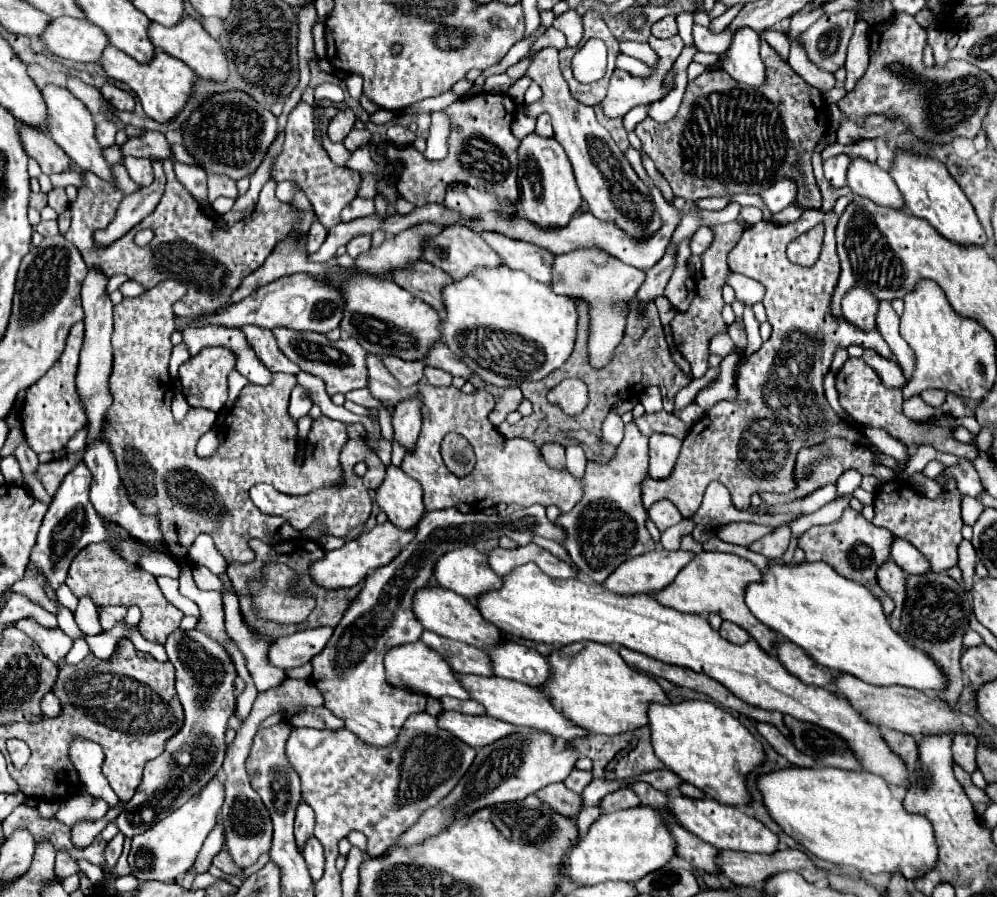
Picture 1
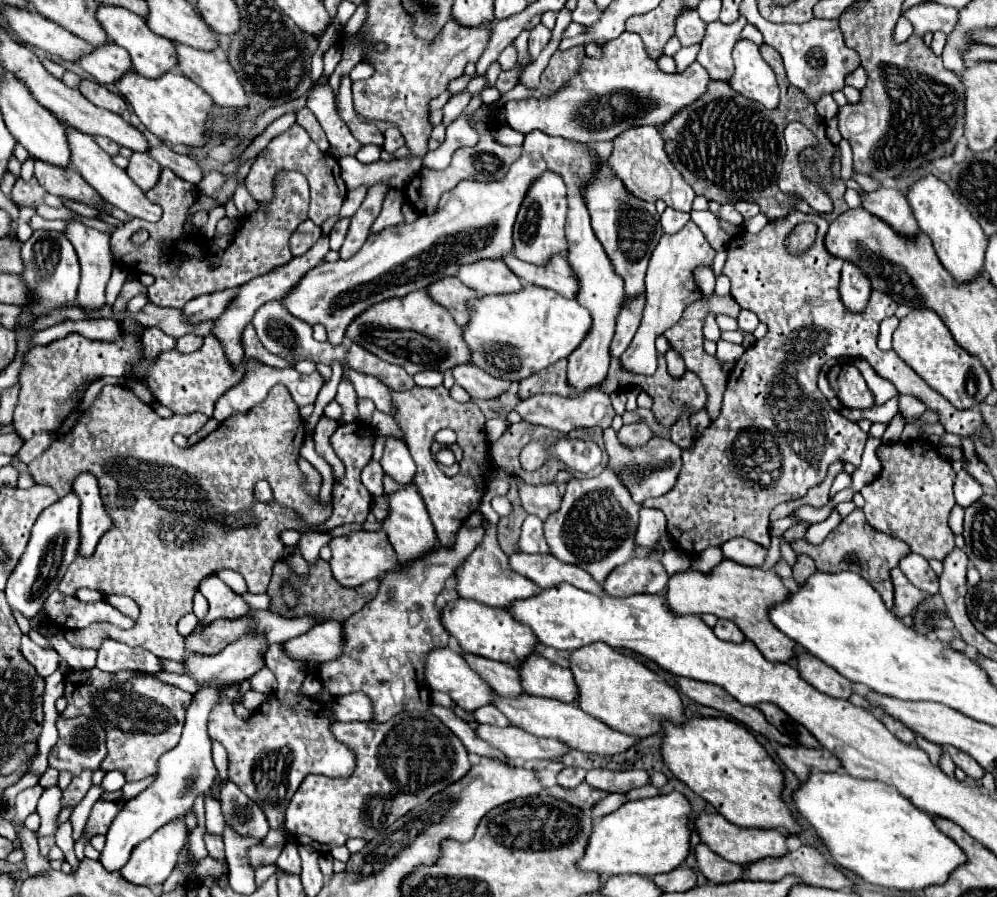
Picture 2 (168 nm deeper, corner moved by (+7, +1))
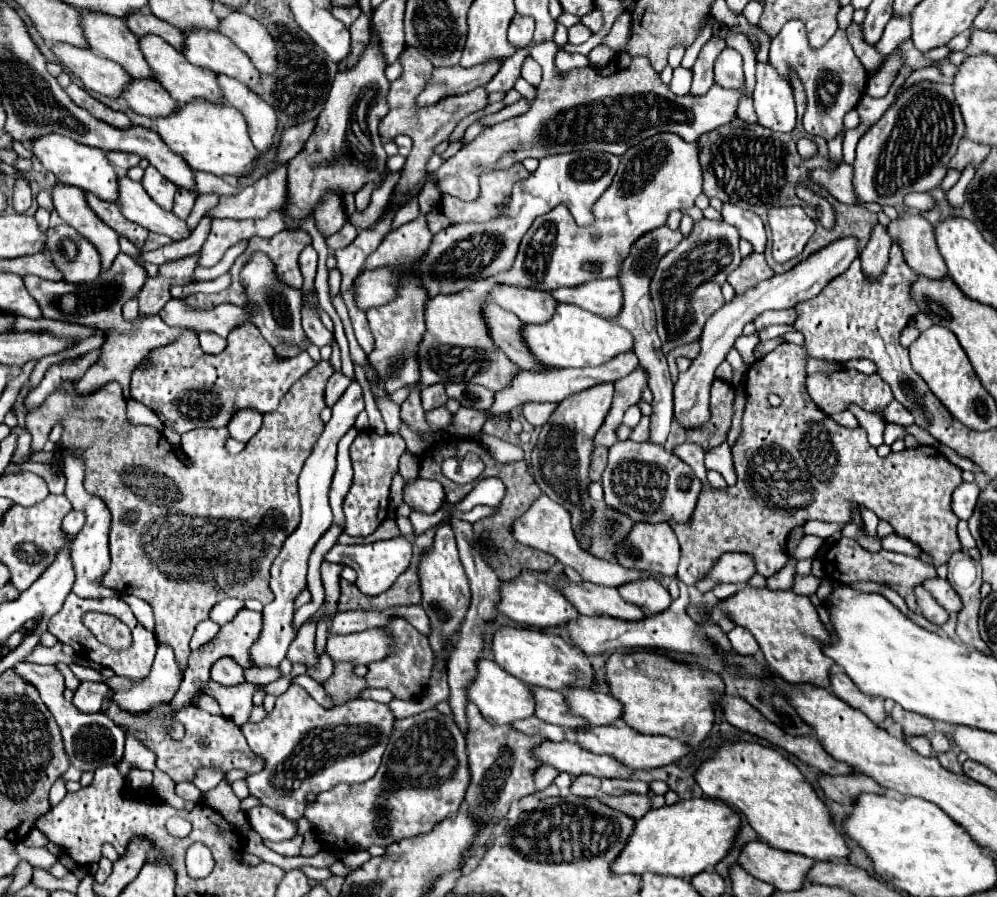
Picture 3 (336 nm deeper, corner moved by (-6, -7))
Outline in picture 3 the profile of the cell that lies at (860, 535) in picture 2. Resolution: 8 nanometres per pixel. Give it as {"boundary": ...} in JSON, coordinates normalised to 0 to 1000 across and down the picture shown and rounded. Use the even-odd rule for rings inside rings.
{"boundary":[[[845,600],[839,604],[826,620],[826,633],[832,644],[837,644],[843,651],[859,651],[859,649],[879,649],[885,653],[891,653],[899,658],[911,673],[913,680],[919,680],[919,667],[917,667],[917,653],[925,651],[929,644],[939,644],[939,633],[935,629],[929,629],[923,622],[899,618],[899,615],[871,615],[861,604],[855,604],[853,600]]]}

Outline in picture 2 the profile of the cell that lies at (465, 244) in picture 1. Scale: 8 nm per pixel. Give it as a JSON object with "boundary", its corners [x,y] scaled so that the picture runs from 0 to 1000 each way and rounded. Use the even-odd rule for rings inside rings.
{"boundary":[[[480,290],[460,299],[458,310],[482,328],[521,326],[525,314],[509,299],[505,290]]]}

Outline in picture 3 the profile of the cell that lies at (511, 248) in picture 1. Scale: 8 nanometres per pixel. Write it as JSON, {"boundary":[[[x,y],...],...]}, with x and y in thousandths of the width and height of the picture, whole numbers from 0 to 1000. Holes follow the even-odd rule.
{"boundary":[[[598,310],[576,321],[552,323],[552,328],[560,337],[578,339],[606,355],[618,355],[624,343],[624,323],[618,310]]]}

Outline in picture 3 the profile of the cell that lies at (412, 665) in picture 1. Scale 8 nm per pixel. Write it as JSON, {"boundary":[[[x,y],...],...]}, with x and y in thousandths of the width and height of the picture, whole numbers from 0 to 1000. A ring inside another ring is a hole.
{"boundary":[[[487,734],[477,738],[477,754],[467,765],[467,776],[481,789],[483,798],[491,807],[514,807],[516,803],[524,803],[536,796],[536,778],[532,776],[532,765],[522,760],[514,751],[508,751],[497,738]]]}

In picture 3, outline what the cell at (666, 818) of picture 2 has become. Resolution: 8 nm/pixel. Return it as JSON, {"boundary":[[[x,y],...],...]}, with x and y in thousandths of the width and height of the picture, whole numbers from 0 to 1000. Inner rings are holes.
{"boundary":[[[690,890],[674,899],[650,903],[638,914],[634,930],[628,936],[624,950],[614,959],[612,970],[616,974],[664,974],[692,981],[704,970],[716,968],[732,948],[740,928],[742,910],[726,894],[710,890]]]}

